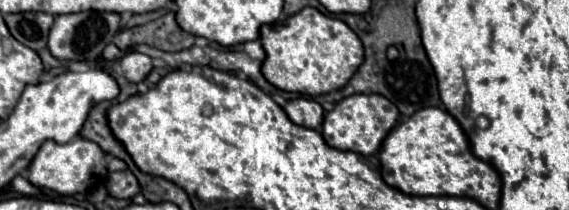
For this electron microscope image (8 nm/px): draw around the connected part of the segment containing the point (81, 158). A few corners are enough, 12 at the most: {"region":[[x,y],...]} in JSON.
{"region":[[81,136],[47,140],[27,180],[59,194],[107,176],[105,154]]}

